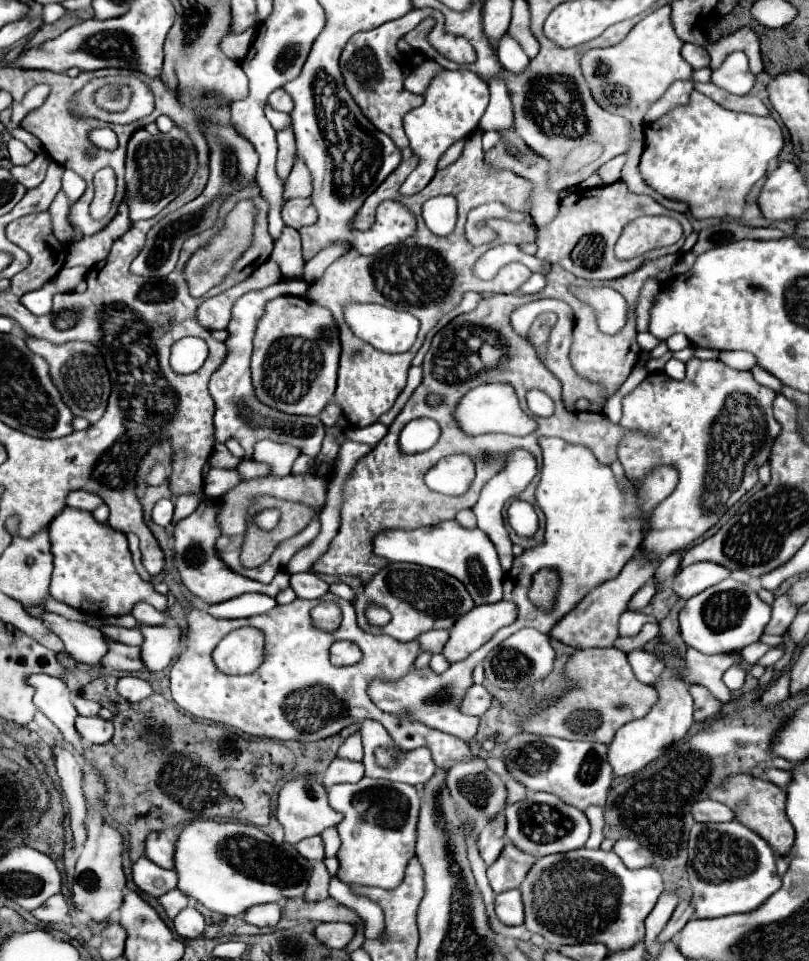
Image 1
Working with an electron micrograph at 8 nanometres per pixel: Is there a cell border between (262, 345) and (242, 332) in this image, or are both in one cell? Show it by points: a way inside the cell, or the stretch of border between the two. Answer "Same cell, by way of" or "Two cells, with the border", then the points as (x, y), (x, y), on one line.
Two cells, with the border (287, 296), (281, 296), (267, 302), (265, 313), (257, 322), (254, 331), (250, 369), (254, 395), (257, 397), (257, 400), (260, 400)

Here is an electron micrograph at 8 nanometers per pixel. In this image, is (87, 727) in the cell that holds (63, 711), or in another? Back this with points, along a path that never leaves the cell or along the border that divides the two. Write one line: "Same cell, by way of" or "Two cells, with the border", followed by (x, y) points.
Two cells, with the border (78, 715), (77, 719), (74, 721), (74, 727), (76, 728), (76, 731), (79, 733), (79, 736), (86, 743), (88, 743), (88, 745)

